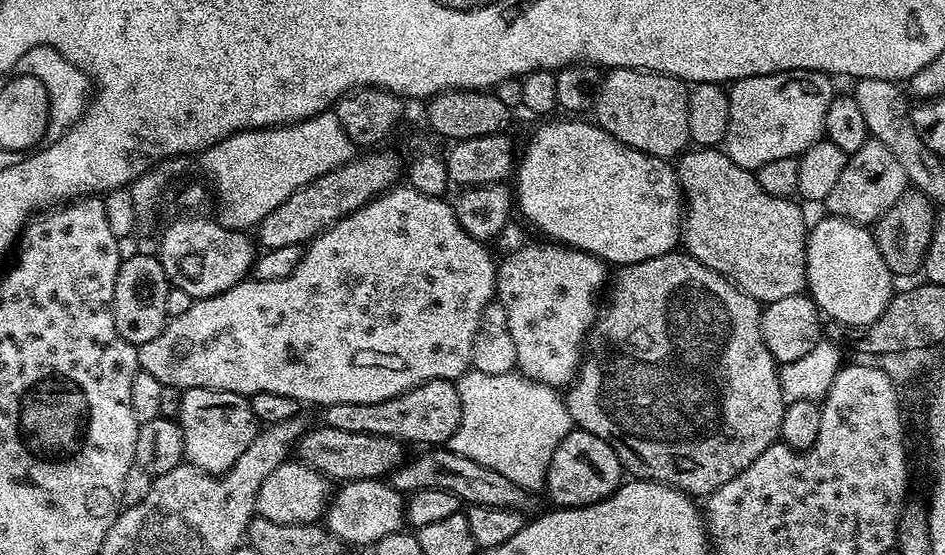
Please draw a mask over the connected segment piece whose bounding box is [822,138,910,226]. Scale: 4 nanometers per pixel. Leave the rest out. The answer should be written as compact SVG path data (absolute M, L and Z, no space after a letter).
M869 138L862 150L849 155L848 164L842 170L834 190L830 190L822 204L828 207L825 209L829 216L840 216L861 226L872 226L882 214L886 214L886 210L890 210L890 206L894 206L894 202L898 202L898 198L902 198L909 187L898 158L894 158L894 154L890 154L882 142Z

